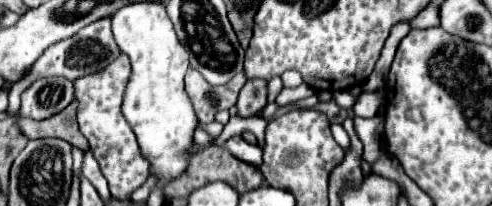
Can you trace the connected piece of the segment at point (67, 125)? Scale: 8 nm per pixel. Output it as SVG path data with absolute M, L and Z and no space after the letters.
M72 102L58 116L52 116L52 118L42 120L42 122L22 118L22 120L18 120L18 128L28 140L60 138L60 140L66 140L68 144L72 144L80 150L88 150L88 142L84 140L84 136L78 130L78 124L76 124L76 102Z

